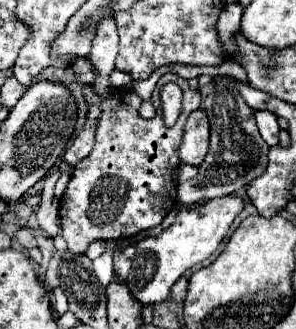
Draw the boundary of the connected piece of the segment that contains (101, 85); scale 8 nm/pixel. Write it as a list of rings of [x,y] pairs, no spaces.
[[[103,19],[101,25],[97,27],[97,41],[93,43],[93,49],[89,53],[89,59],[93,61],[93,65],[99,71],[99,77],[95,79],[95,87],[97,93],[103,91],[103,97],[107,95],[109,89],[115,89],[109,81],[109,73],[115,67],[115,57],[117,57],[117,45],[119,45],[119,37],[117,37],[117,27],[113,19]]]

